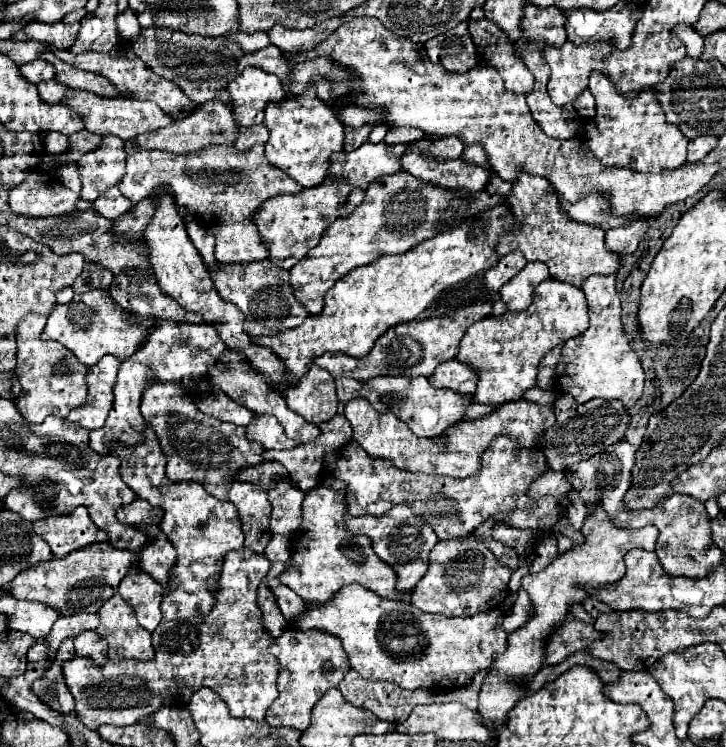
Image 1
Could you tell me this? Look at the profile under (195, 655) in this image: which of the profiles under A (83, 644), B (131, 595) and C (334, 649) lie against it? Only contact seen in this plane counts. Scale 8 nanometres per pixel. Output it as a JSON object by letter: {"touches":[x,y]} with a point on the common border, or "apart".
{"A":{"touches":[91,659]},"B":{"touches":[157,625]},"C":{"touches":[276,680]}}

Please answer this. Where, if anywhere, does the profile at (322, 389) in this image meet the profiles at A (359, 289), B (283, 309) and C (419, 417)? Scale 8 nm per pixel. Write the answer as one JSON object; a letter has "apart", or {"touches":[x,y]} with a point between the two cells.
{"A":{"touches":[298,381]},"B":"apart","C":{"touches":[335,390]}}

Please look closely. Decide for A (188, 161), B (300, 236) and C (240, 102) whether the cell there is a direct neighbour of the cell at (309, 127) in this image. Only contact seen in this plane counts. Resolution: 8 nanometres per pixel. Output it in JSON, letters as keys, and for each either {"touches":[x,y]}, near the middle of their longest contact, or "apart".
{"A":{"touches":[280,169]},"B":{"touches":[327,170]},"C":{"touches":[267,103]}}

